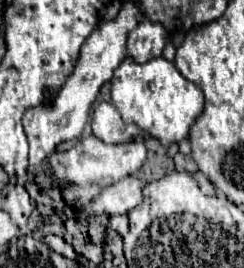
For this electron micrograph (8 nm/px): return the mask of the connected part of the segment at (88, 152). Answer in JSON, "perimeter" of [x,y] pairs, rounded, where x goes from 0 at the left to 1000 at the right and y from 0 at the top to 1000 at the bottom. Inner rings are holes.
{"perimeter":[[[393,507],[320,522],[320,537],[270,567],[221,567],[205,582],[221,694],[262,694],[262,746],[336,784],[377,739],[393,739],[434,694],[475,672],[549,649],[598,597],[598,545],[582,530],[525,537],[426,537]]]}

